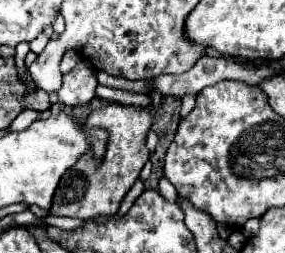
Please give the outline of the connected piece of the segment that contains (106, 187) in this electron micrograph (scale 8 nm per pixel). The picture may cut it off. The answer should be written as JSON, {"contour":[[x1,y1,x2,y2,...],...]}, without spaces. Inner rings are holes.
{"contour":[[111,103,107,107,93,111,85,123,87,127,107,127,111,135,107,143,107,155,103,159,103,167,95,167,95,159,91,159,91,153,87,153,75,167,71,167,71,171,63,175,55,191,55,197,49,209,51,215,77,217,83,221,95,219,101,215,115,215,119,211,121,199,133,187,143,165,149,161,149,149,145,147,145,133,151,127,149,109]]}

